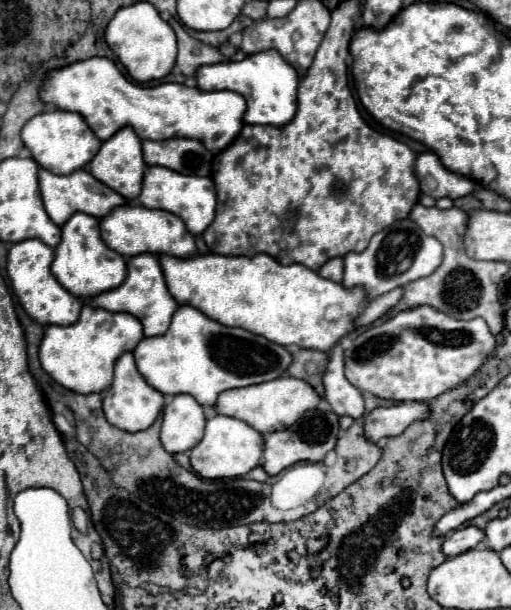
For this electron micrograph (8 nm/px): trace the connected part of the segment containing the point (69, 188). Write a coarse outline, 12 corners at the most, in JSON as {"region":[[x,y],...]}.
{"region":[[41,168],[45,210],[57,226],[75,212],[103,218],[127,204],[87,170]]}

